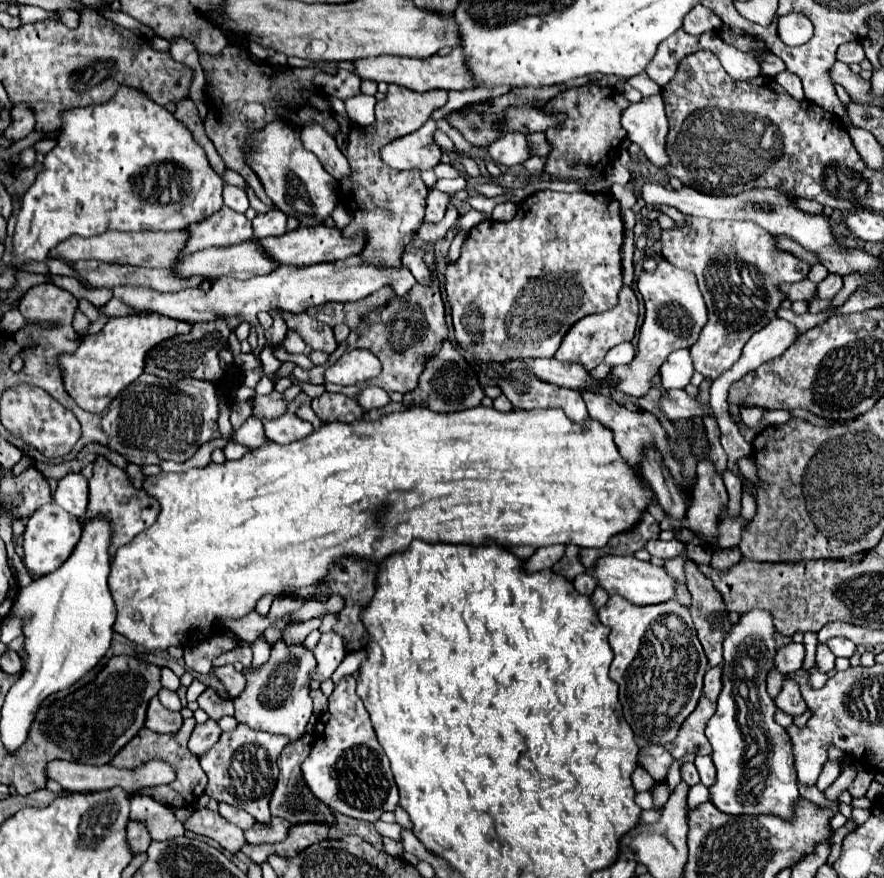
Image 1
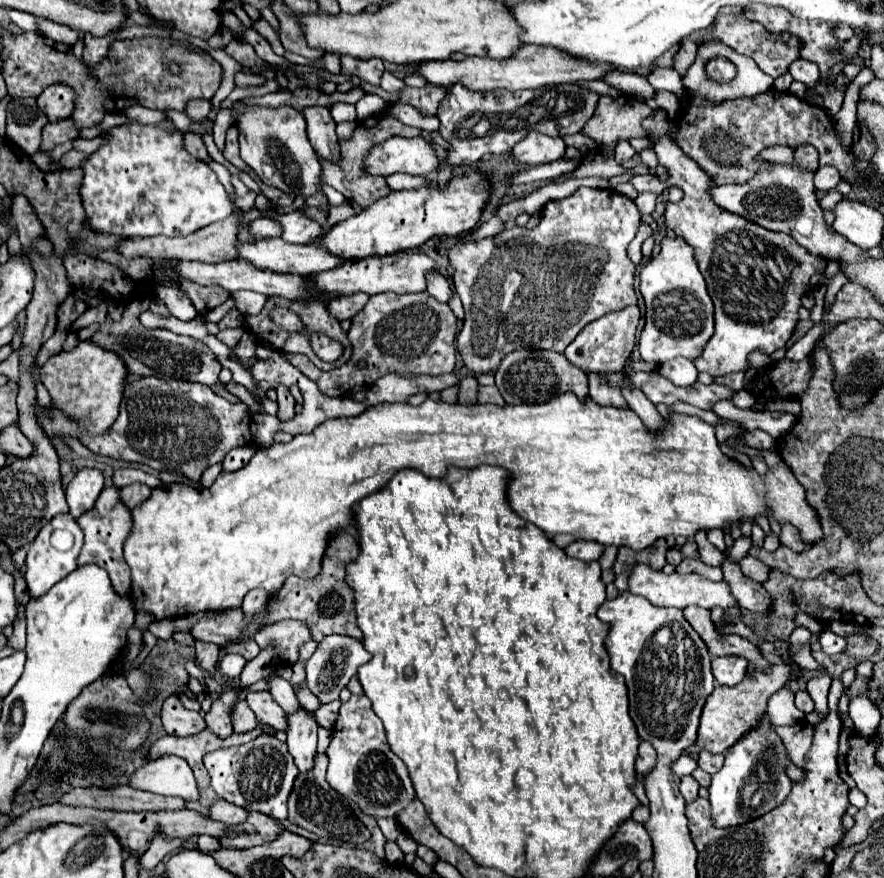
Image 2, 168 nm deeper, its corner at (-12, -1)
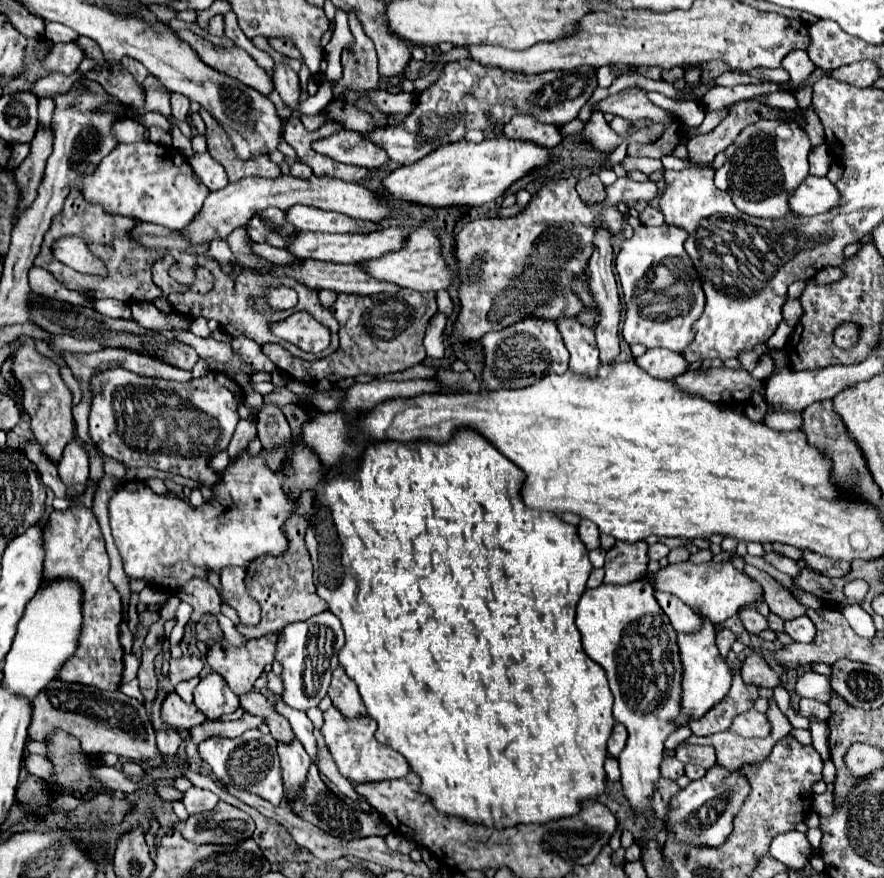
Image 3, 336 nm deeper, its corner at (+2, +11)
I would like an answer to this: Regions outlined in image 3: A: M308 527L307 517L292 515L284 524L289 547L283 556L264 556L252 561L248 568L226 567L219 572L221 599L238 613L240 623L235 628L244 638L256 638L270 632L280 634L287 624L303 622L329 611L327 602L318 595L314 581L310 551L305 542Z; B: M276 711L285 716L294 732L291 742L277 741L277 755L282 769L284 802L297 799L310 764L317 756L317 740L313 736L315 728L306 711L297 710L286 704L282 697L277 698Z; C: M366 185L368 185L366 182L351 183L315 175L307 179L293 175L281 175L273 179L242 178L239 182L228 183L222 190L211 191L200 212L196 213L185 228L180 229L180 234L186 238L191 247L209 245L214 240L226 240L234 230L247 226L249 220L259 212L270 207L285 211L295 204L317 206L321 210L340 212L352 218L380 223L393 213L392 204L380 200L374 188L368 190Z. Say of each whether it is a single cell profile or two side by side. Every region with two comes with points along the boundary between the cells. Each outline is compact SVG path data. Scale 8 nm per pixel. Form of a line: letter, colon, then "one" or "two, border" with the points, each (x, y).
A: two, border (245, 568), (244, 587), (247, 593), (259, 605), (260, 617), (254, 624), (240, 623)
B: two, border (295, 738), (299, 739), (313, 761)
C: one

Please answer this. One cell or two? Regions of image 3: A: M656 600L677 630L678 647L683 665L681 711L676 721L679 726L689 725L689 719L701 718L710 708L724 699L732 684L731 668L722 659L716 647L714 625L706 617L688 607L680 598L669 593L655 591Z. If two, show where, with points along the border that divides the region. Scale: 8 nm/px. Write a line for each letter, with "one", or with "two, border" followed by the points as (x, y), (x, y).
A: two, border (702, 618), (701, 627), (695, 632), (677, 633)

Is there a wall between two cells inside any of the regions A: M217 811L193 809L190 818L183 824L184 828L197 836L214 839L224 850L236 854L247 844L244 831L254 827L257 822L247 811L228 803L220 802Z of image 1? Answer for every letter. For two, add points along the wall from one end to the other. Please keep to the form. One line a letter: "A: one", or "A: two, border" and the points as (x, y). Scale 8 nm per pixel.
A: two, border (218, 811), (224, 818), (243, 831)

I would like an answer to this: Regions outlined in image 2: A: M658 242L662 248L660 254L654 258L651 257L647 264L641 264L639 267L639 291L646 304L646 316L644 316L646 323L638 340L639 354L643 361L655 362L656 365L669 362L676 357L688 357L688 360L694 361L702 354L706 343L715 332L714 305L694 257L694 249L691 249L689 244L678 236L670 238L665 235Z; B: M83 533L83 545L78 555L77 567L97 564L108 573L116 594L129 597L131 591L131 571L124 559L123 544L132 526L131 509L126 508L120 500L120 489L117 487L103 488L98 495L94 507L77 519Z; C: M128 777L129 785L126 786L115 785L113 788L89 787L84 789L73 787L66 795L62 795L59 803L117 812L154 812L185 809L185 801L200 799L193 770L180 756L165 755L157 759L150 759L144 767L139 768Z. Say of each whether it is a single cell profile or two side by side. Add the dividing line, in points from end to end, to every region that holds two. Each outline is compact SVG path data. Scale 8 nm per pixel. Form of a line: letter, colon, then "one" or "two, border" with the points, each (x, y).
A: one
B: one
C: two, border (129, 785), (162, 795), (179, 796), (184, 801)

